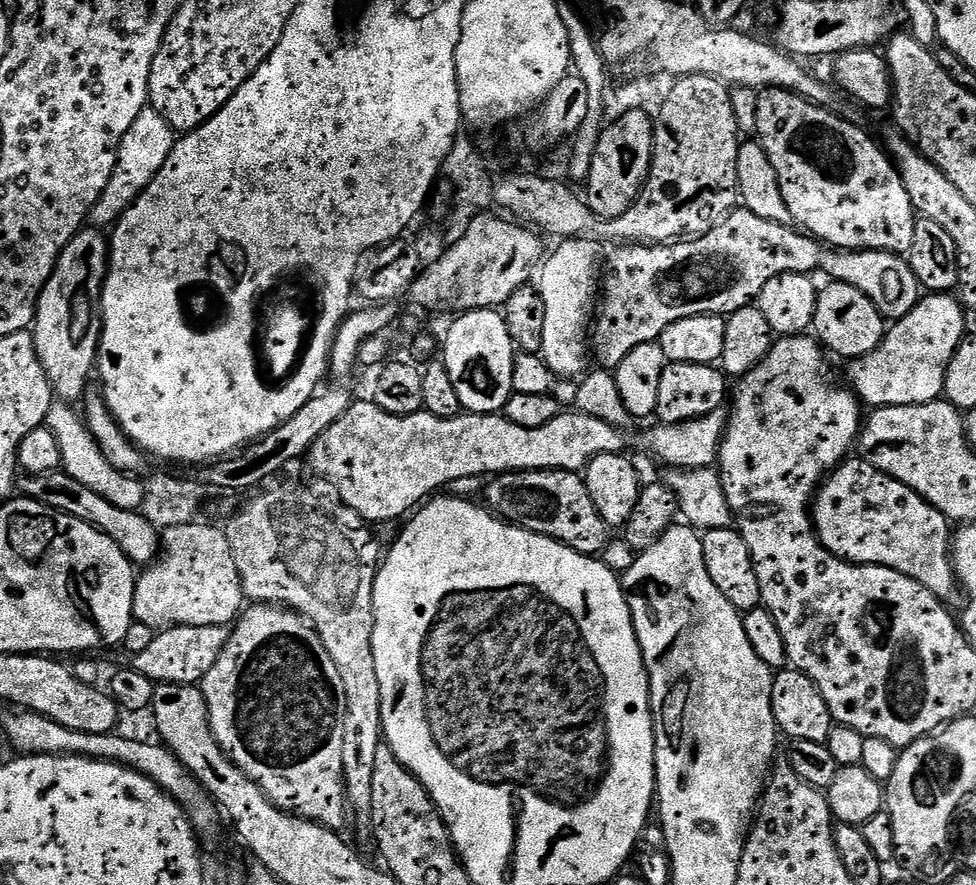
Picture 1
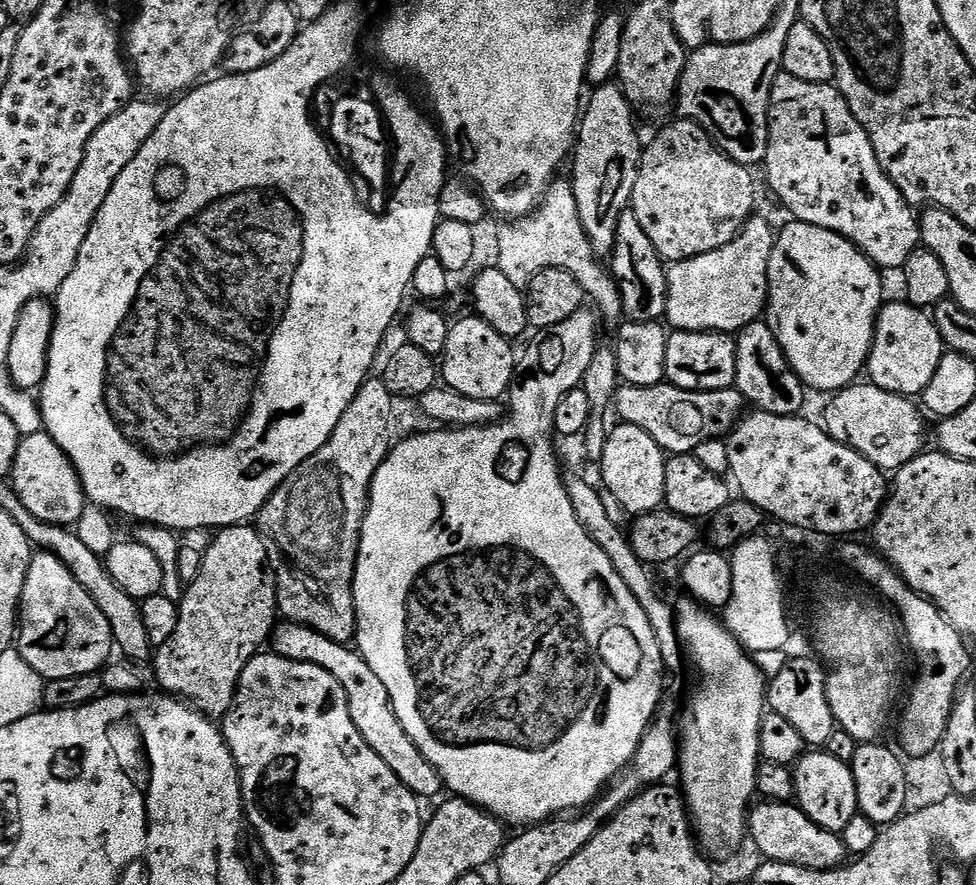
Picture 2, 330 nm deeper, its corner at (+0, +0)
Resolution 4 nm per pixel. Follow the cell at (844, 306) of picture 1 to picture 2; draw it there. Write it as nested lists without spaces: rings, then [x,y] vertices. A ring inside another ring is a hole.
[[[907,302],[885,303],[876,316],[876,329],[872,349],[868,354],[866,376],[882,390],[890,390],[899,396],[919,397],[930,386],[930,378],[938,370],[946,347],[933,317],[923,308],[915,308]]]

